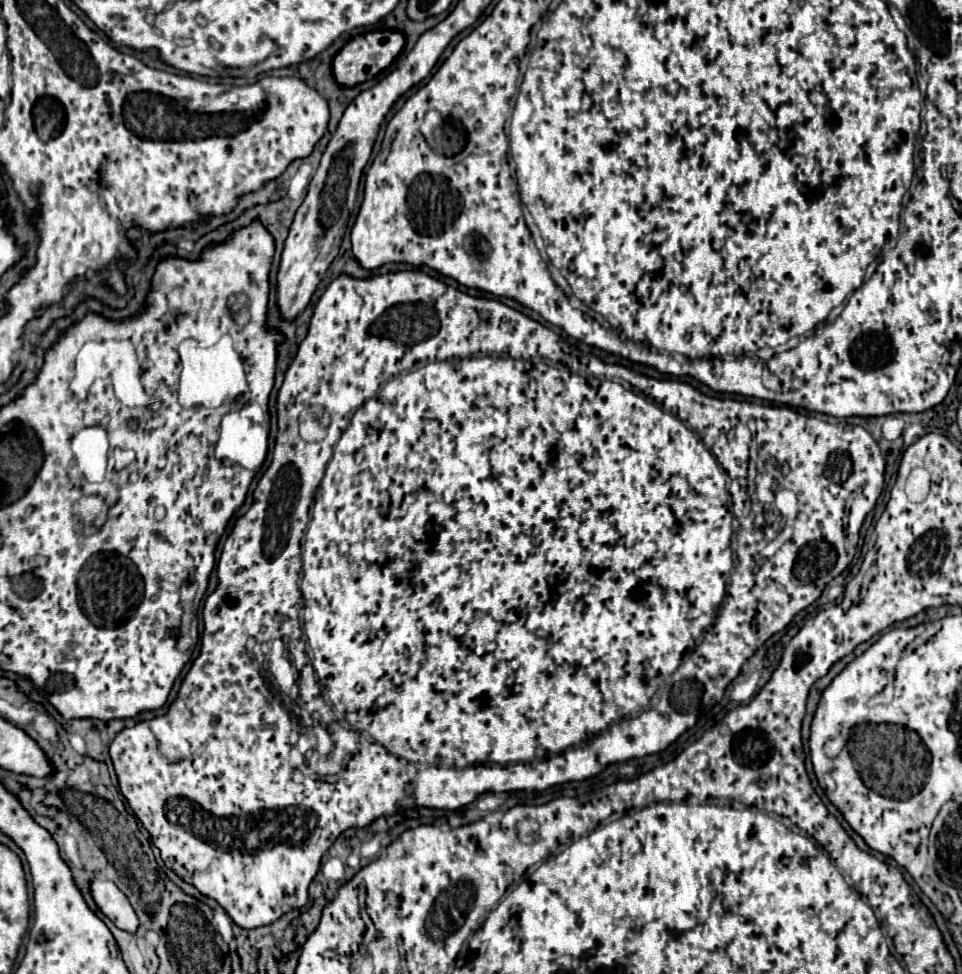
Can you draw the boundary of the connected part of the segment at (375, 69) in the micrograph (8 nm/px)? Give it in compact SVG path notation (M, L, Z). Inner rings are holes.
M375 30L375 32L367 32L363 36L357 36L349 44L345 44L345 48L335 56L335 60L333 60L335 80L341 86L357 86L365 80L371 80L401 54L403 46L405 46L405 38L397 30L381 30L381 32Z

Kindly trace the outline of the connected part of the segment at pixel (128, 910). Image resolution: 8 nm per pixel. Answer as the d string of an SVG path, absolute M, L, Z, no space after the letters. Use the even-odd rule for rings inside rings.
M95 878L91 880L91 896L99 910L121 930L135 932L139 922L127 900L127 896L109 880Z

